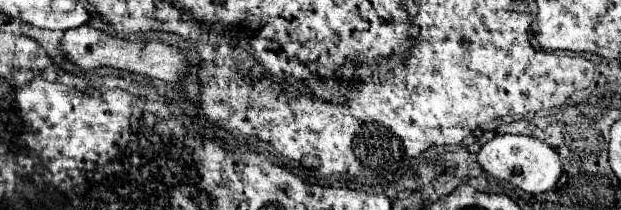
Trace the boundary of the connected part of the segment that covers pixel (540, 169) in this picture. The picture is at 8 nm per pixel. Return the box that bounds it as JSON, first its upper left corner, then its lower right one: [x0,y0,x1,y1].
[477,134,563,194]

